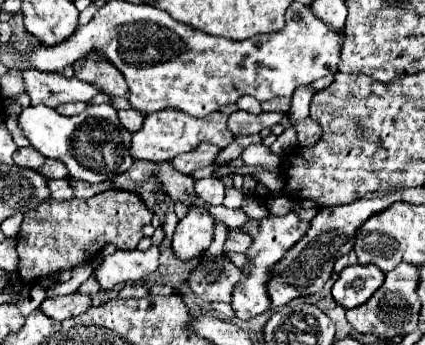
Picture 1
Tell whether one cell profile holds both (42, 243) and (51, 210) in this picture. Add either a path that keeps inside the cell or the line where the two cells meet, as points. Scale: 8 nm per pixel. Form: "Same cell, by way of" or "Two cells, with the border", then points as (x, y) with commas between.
Same cell, by way of (53, 226)

